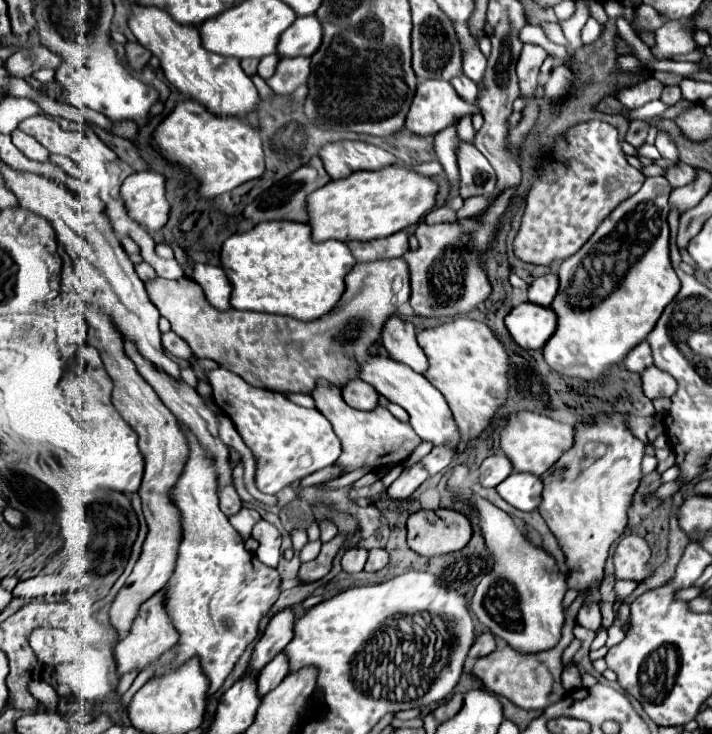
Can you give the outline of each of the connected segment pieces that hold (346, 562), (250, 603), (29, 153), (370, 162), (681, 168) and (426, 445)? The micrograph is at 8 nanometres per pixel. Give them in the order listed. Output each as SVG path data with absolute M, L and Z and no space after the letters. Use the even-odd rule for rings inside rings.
M358 546L348 548L342 556L342 570L344 572L362 572L366 558L368 558L368 552L364 548L358 548Z
M186 432L186 436L190 442L190 458L172 490L174 504L182 514L184 540L180 544L176 570L166 584L166 606L180 632L180 648L176 660L156 674L164 674L188 658L200 656L202 670L212 682L208 692L208 696L212 696L232 672L246 646L258 636L260 618L278 600L280 574L276 568L268 568L258 562L246 550L244 538L218 508L216 470L208 452L200 448L198 440L190 432Z
M19 128L15 129L11 133L12 144L26 156L26 158L30 158L30 160L38 160L38 162L52 162L49 158L50 152L46 148L44 148L39 142L31 138L31 136L22 132ZM18 134L22 134L24 136L24 146L22 146L22 142L18 140L14 140L12 136L18 136Z
M342 140L327 144L319 155L331 179L347 177L357 170L378 170L398 162L384 148L360 140Z
M678 162L676 166L666 168L666 174L664 176L668 178L668 182L670 182L672 188L678 188L678 186L686 186L688 182L692 182L694 176L696 176L696 172L694 172L692 166Z
M422 441L419 444L418 448L414 450L412 456L410 456L410 458L408 458L408 460L406 460L403 465L407 467L419 462L424 456L426 456L432 450L432 448L433 445L430 444L430 442Z

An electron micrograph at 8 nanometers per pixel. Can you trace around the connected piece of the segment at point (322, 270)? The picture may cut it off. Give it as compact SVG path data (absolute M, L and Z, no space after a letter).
M260 222L244 234L232 234L222 244L220 262L232 282L232 308L270 312L302 322L316 320L334 308L344 292L344 276L356 264L344 242L314 244L310 226L298 222Z

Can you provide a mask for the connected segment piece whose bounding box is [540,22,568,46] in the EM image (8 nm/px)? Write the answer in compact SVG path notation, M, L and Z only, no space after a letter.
M545 22L540 24L540 27L542 28L549 40L556 44L562 44L562 46L567 46L568 42L566 42L566 38L558 23Z

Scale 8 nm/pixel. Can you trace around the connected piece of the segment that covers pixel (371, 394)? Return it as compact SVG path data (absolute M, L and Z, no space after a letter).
M352 380L342 388L342 398L348 406L356 410L374 410L378 406L378 394L374 386L362 380Z

